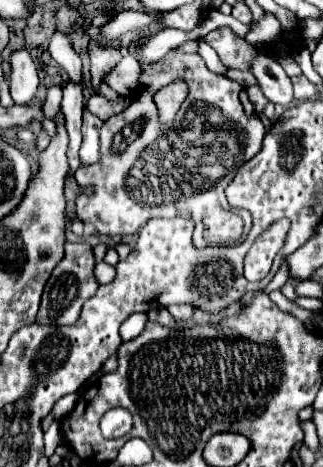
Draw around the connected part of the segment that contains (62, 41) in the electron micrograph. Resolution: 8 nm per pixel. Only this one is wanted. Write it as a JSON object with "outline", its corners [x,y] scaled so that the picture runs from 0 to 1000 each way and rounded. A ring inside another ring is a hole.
{"outline":[[[170,69],[158,90],[152,90],[152,116],[164,120],[164,128],[207,154],[214,171],[226,176],[251,176],[257,180],[257,158],[251,158],[251,124],[226,103],[226,90],[214,77],[201,77],[201,69]],[[251,158],[251,171],[238,171],[238,163]]]}

